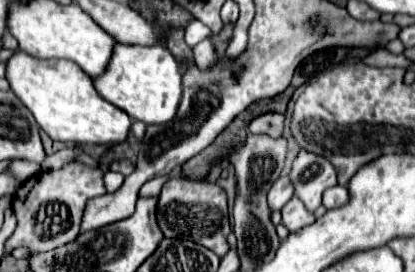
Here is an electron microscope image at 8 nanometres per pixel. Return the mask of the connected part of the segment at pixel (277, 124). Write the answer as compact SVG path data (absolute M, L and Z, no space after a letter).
M265 113L255 117L249 123L249 133L265 133L271 137L281 137L283 133L283 115L273 115L273 113Z

